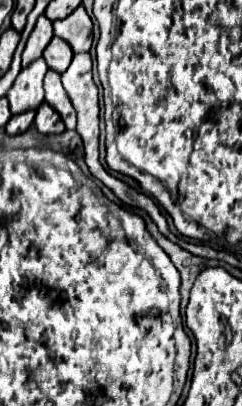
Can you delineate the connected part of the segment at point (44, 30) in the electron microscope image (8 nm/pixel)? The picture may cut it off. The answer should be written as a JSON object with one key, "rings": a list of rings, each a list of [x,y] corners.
{"rings":[[[41,16],[27,40],[27,46],[23,50],[23,60],[21,60],[21,68],[27,68],[31,62],[35,62],[37,58],[41,58],[41,52],[45,50],[45,46],[49,44],[49,40],[53,38],[53,24],[51,20],[45,20],[45,16]]]}

